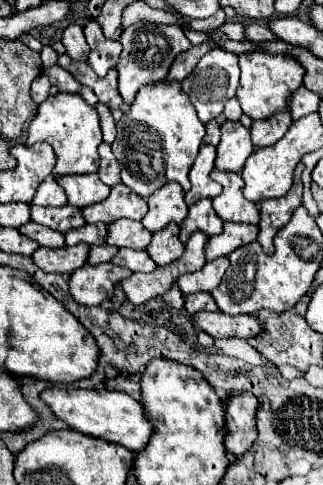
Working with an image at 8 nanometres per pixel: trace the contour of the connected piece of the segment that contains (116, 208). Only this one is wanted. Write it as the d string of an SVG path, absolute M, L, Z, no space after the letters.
M119 183L111 187L111 195L95 205L89 205L83 209L83 217L87 223L105 223L111 225L119 219L135 219L141 221L147 213L147 201L135 195L127 185Z

